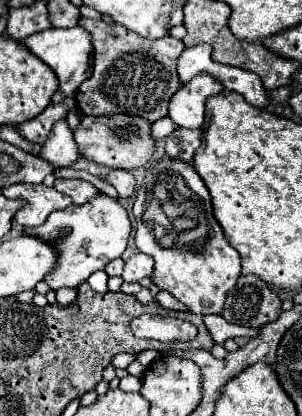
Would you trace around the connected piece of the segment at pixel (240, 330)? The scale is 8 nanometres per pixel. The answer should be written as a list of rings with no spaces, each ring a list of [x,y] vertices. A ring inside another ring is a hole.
[[[206,315],[203,317],[203,321],[216,344],[222,345],[227,339],[240,336],[254,338],[259,334],[258,328],[230,324],[220,315]]]

